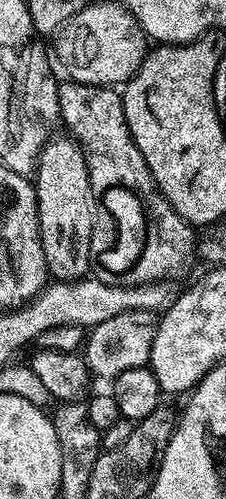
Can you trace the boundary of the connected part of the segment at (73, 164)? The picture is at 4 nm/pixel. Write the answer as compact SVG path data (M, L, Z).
M52 135L39 150L37 167L33 173L37 210L39 211L39 237L45 250L48 273L56 281L74 282L84 279L91 270L91 239L95 221L95 195L91 185L91 174L87 165L87 155L79 141L70 135Z

